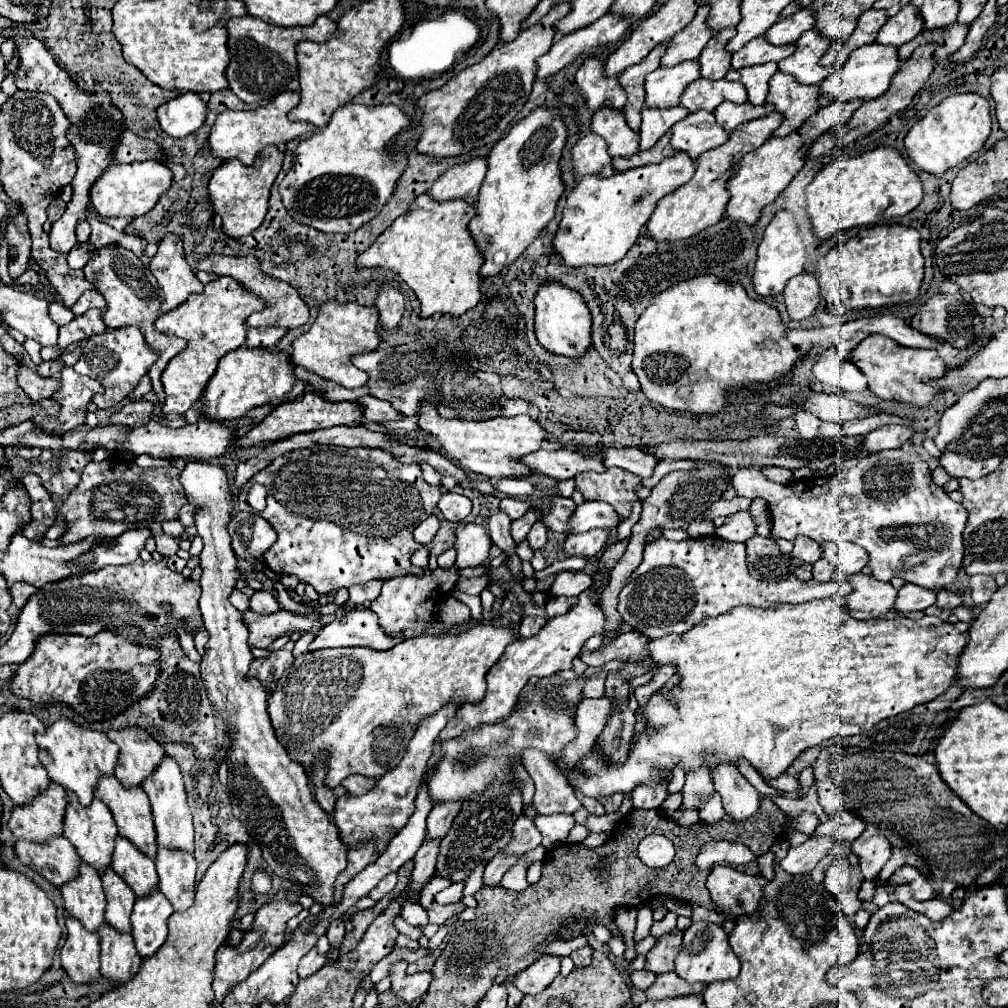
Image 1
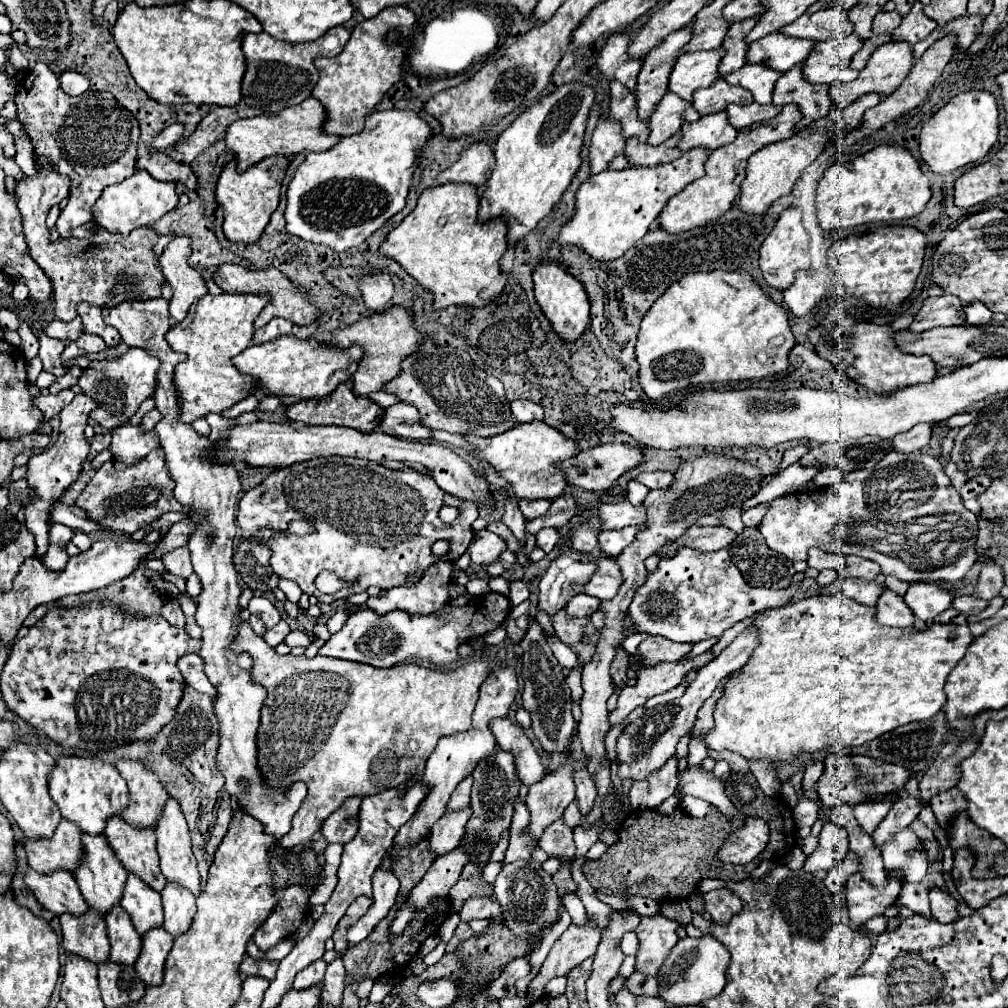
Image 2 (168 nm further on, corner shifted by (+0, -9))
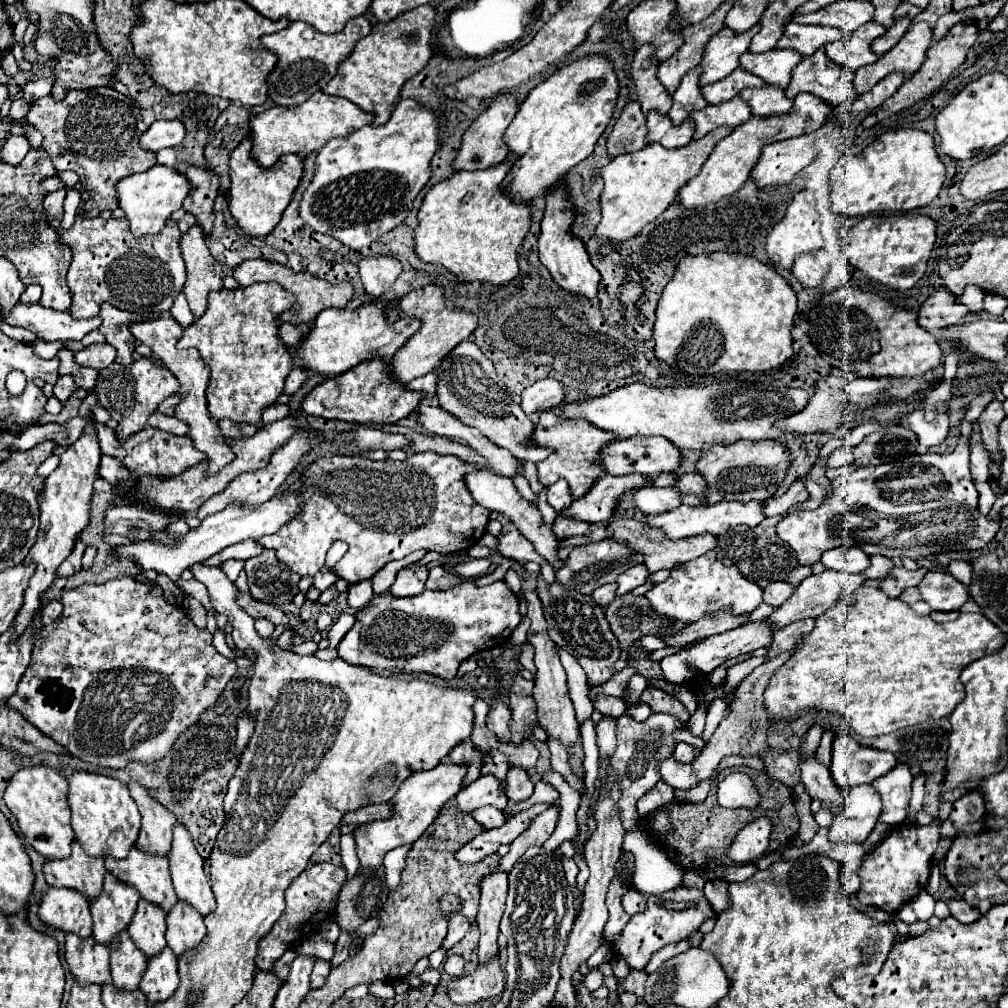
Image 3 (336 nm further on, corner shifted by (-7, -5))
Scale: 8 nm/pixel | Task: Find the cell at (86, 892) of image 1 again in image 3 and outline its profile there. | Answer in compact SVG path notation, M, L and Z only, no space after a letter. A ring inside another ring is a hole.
M69 933L65 943L65 961L79 985L107 985L111 983L109 973L109 949L107 945L95 943L93 937L79 939Z

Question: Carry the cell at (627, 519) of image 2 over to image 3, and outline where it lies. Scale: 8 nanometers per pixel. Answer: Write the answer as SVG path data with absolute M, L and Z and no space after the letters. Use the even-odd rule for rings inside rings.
M643 487L633 497L635 497L635 505L647 515L659 515L659 513L671 511L683 503L677 487L665 487L665 489Z

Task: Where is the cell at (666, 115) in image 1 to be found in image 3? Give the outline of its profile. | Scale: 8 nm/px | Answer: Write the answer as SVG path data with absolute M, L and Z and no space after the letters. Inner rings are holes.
M699 67L685 73L681 79L679 89L673 93L673 107L669 111L669 117L675 125L683 123L693 111L707 107L707 101L701 95L699 87Z

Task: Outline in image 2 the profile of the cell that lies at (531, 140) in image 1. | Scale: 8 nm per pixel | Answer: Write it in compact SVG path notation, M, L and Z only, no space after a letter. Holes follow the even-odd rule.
M566 83L554 93L542 97L542 101L528 107L498 137L494 145L496 167L484 187L478 221L486 223L492 219L502 219L508 227L510 247L516 247L516 243L532 233L536 225L554 209L578 171L578 155L592 101L592 87L582 83Z

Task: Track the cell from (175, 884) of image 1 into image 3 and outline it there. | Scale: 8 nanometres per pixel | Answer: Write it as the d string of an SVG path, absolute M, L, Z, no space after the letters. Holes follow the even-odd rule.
M179 901L167 915L167 947L179 957L199 945L205 937L203 917L187 903Z

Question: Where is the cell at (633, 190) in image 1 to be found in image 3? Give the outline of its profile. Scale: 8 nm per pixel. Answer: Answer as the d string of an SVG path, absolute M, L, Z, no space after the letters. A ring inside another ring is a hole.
M717 127L711 131L711 135L693 139L689 145L679 149L665 149L661 143L647 143L635 153L625 153L611 159L611 163L601 169L605 187L601 193L603 219L597 225L597 235L613 241L627 241L635 237L647 223L655 221L675 201L679 189L699 173L699 167L707 161L717 141L729 133L731 127Z

